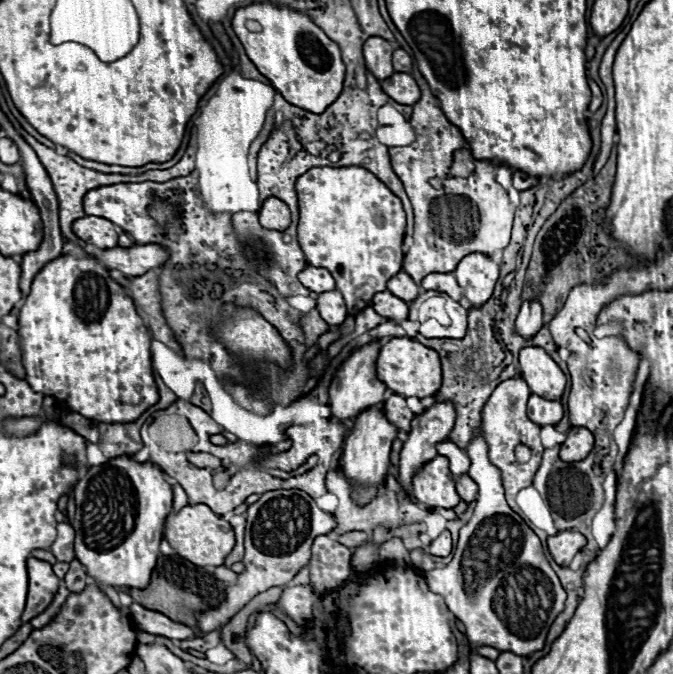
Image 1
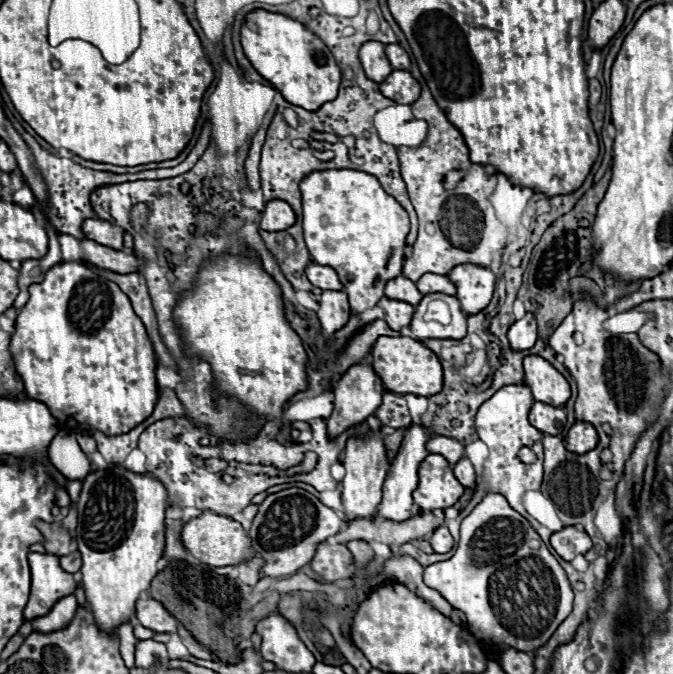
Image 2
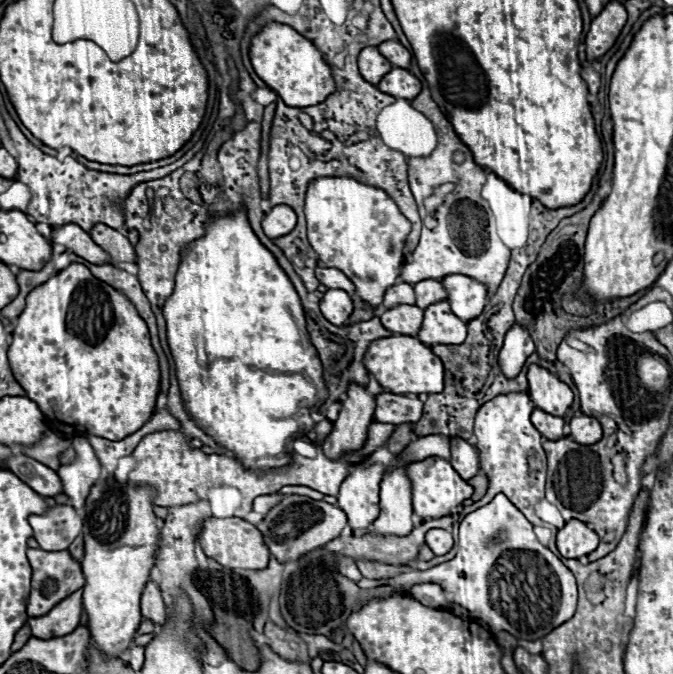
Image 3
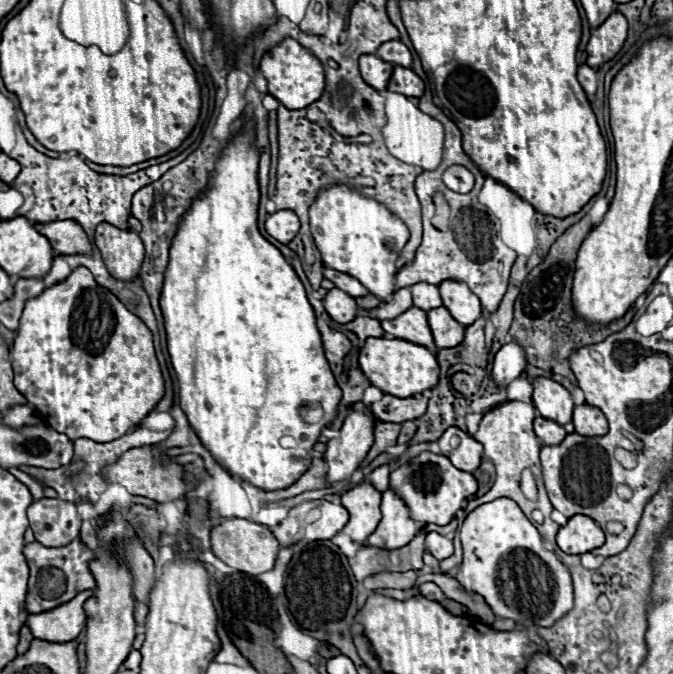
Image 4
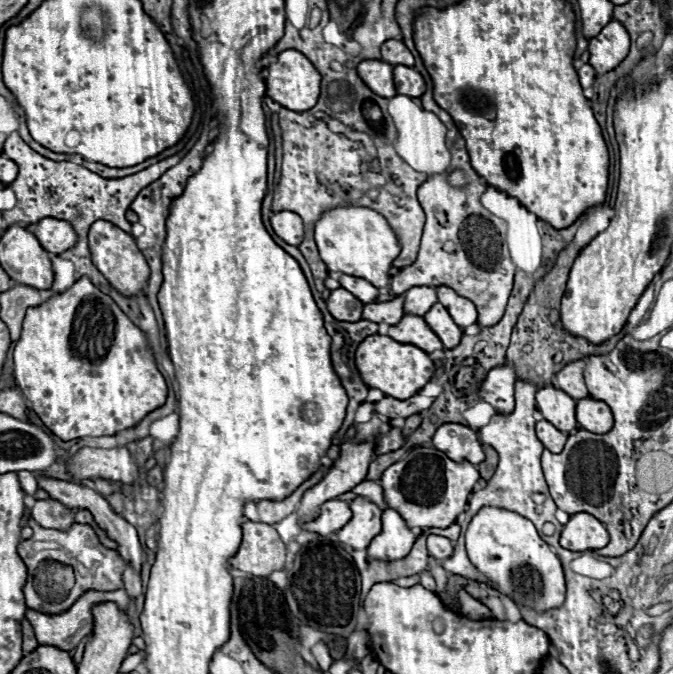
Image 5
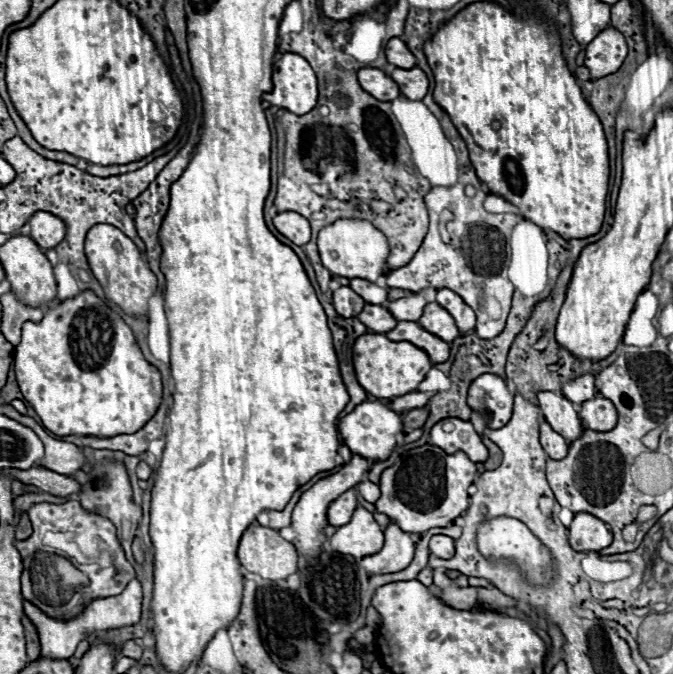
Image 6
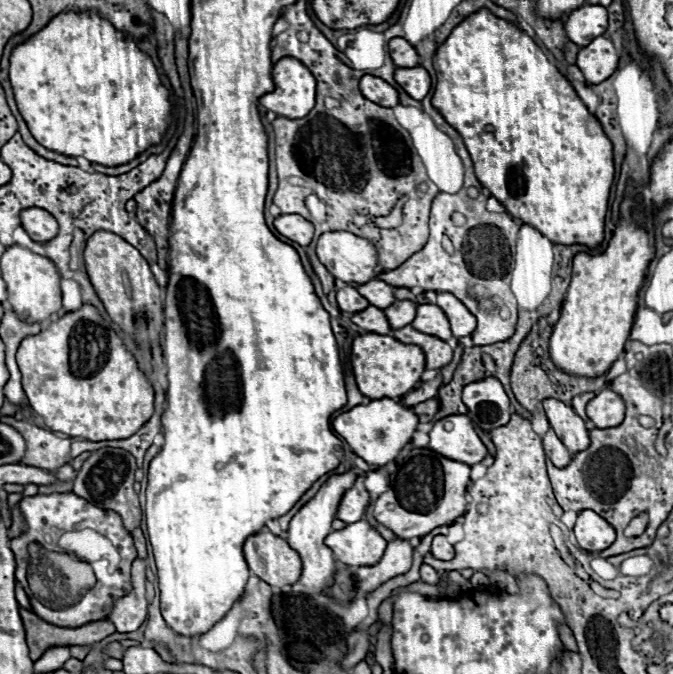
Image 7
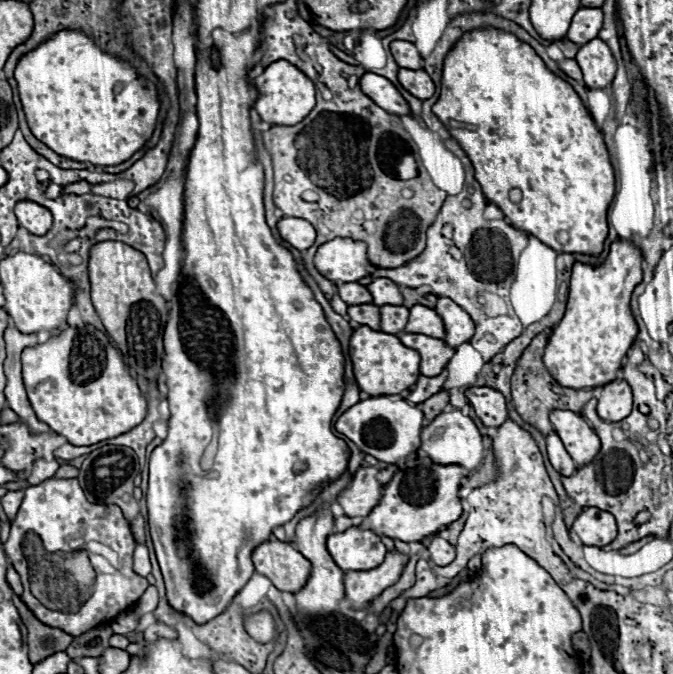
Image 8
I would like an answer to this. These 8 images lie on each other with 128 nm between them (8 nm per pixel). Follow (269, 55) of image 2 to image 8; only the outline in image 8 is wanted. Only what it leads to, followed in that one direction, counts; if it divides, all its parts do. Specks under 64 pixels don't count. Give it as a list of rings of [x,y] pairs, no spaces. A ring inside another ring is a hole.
[[[278,60],[270,64],[260,76],[252,78],[252,84],[258,90],[254,110],[260,116],[260,120],[268,122],[270,126],[294,126],[300,120],[304,120],[316,104],[314,84],[294,64],[286,60]]]

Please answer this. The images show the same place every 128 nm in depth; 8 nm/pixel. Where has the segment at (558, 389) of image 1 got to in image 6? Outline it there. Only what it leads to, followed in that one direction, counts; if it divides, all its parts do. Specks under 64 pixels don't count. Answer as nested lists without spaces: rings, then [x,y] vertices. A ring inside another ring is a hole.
[[[540,392],[538,400],[540,400],[540,410],[546,416],[546,422],[556,432],[560,432],[560,436],[564,436],[564,440],[572,442],[572,440],[580,438],[580,432],[584,432],[582,422],[570,400],[566,400],[564,396],[558,396],[554,392]]]

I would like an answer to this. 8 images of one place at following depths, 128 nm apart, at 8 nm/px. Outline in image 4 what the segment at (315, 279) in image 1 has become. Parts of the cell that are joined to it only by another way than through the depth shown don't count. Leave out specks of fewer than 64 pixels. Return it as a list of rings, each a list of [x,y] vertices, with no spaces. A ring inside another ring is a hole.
[[[326,268],[326,270],[324,270],[324,278],[332,280],[332,282],[336,284],[336,288],[348,292],[352,298],[360,298],[360,296],[366,296],[366,294],[368,294],[368,290],[366,290],[356,278],[348,276],[348,274],[342,274],[342,272],[338,272],[338,270]]]

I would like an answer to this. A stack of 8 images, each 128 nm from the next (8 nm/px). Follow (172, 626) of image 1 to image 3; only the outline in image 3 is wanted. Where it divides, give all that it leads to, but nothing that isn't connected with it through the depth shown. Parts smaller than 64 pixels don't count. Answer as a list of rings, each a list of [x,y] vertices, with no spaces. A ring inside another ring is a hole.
[[[148,578],[146,586],[144,586],[144,592],[142,592],[142,616],[156,622],[156,624],[162,624],[166,620],[166,604],[162,600],[162,594],[160,594],[160,588],[152,582],[152,578]]]

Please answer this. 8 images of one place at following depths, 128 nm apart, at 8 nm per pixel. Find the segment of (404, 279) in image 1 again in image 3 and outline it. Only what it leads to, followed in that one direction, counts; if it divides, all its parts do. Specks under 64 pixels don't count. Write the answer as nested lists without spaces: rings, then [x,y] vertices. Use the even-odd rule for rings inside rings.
[[[400,282],[392,288],[386,290],[384,294],[384,308],[394,308],[396,304],[416,304],[416,296],[414,296],[414,288],[406,282]]]

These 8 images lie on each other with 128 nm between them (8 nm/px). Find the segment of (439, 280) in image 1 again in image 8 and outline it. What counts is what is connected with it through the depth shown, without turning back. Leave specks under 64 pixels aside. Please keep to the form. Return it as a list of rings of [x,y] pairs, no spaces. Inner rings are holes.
[[[380,306],[382,314],[382,332],[398,334],[404,330],[404,324],[408,322],[408,308],[406,306]]]

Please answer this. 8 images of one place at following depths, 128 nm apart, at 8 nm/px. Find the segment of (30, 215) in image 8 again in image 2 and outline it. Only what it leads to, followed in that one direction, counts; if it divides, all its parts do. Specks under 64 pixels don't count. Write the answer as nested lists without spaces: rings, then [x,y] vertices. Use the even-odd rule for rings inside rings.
[[[82,238],[80,240],[80,248],[86,254],[86,260],[98,268],[110,270],[110,272],[120,272],[120,274],[128,274],[128,272],[138,272],[142,260],[136,258],[132,252],[124,252],[124,250],[112,250],[106,248],[102,244],[96,244],[94,240]]]

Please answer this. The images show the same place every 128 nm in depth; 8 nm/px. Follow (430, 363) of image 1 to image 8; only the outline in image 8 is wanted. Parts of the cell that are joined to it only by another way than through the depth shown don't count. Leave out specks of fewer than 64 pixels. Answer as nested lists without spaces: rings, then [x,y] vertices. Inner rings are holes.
[[[358,326],[350,338],[350,358],[354,364],[354,376],[362,392],[370,396],[388,396],[400,394],[416,384],[420,376],[420,354],[412,348],[406,348],[398,336],[372,330],[368,326]]]

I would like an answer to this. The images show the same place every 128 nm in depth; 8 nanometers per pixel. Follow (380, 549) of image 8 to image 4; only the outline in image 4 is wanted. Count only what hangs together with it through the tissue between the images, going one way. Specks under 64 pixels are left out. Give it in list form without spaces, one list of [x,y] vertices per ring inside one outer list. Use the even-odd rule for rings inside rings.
[[[362,482],[360,486],[348,490],[342,496],[342,506],[350,512],[350,520],[344,526],[344,534],[352,538],[356,544],[364,544],[366,538],[376,530],[380,522],[380,492]]]

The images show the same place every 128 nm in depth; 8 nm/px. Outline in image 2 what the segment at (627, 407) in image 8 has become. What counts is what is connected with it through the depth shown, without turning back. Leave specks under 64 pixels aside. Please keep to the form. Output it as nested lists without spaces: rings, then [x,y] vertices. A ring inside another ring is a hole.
[[[576,422],[566,434],[566,448],[576,454],[590,452],[598,444],[598,432],[588,422]]]

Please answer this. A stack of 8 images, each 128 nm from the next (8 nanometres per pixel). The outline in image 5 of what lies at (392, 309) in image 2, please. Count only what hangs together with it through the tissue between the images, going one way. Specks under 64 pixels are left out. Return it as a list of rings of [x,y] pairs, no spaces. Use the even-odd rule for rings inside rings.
[[[404,314],[404,318],[396,326],[388,328],[388,336],[392,336],[392,340],[400,340],[404,344],[416,344],[418,348],[424,348],[424,352],[428,352],[428,354],[444,350],[440,338],[428,328],[428,324],[424,322],[422,316]]]

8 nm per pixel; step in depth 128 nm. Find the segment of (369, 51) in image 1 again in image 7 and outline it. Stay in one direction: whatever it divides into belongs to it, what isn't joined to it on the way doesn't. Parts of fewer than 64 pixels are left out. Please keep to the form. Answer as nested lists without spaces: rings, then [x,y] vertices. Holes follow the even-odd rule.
[[[370,74],[362,76],[362,78],[360,78],[360,90],[362,90],[362,94],[364,94],[368,100],[376,102],[378,106],[394,108],[396,104],[400,104],[400,100],[398,100],[398,90],[396,90],[394,86],[390,86],[386,80],[378,78],[378,76],[370,76]]]

